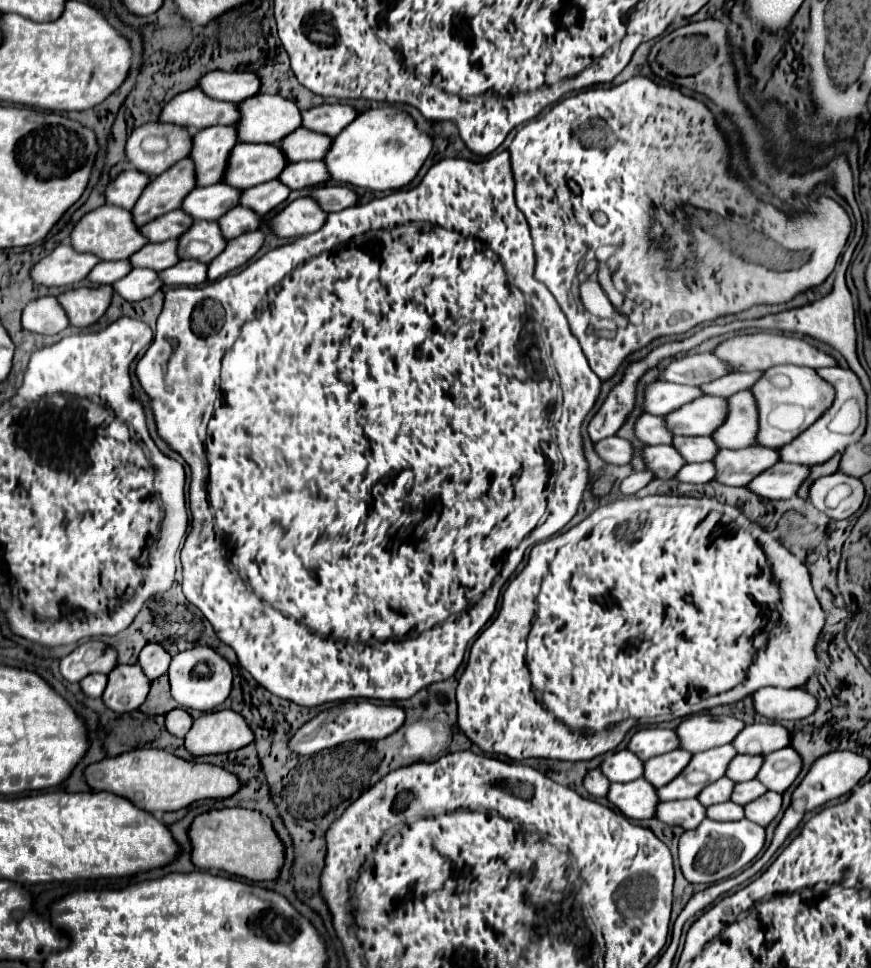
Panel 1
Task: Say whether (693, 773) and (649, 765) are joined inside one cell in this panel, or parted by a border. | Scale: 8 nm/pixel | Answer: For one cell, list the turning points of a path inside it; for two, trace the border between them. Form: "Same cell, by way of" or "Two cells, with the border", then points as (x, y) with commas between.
Two cells, with the border (655, 787), (662, 787), (678, 776), (688, 765), (693, 755)

